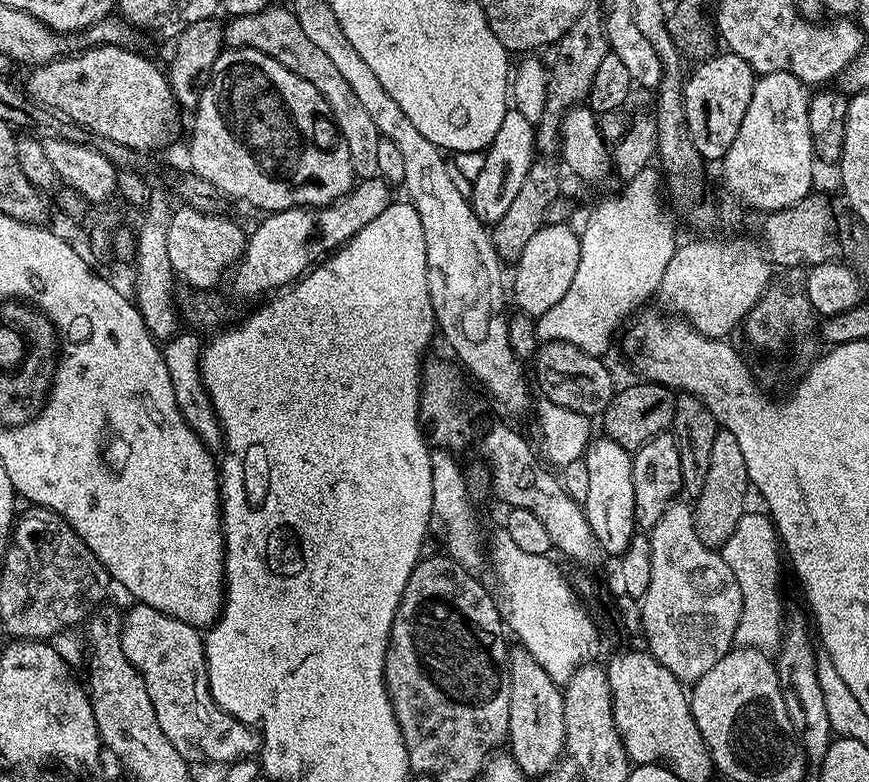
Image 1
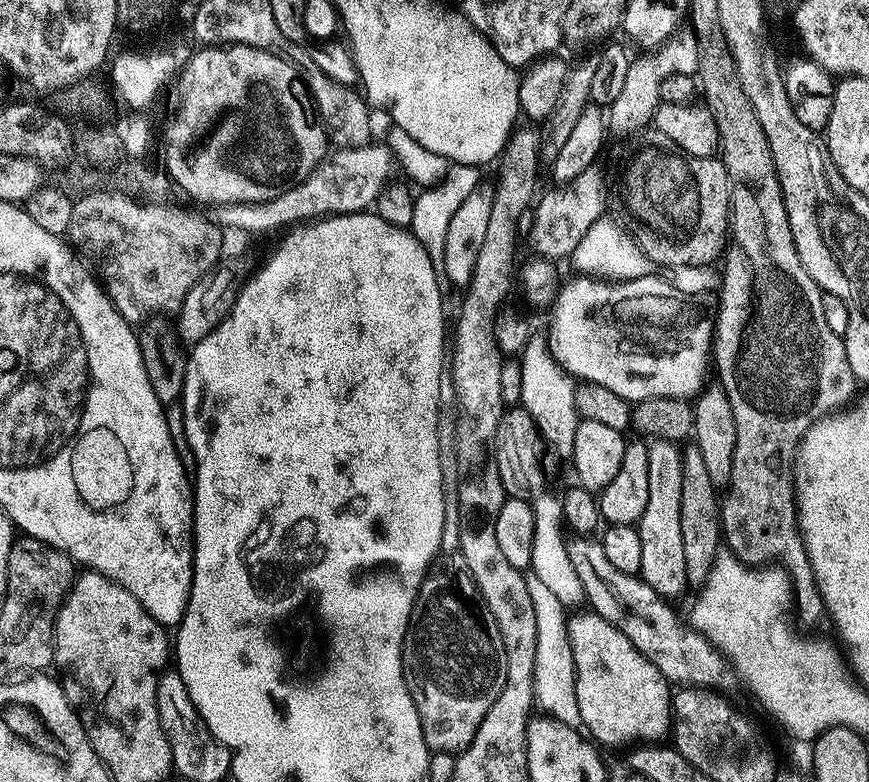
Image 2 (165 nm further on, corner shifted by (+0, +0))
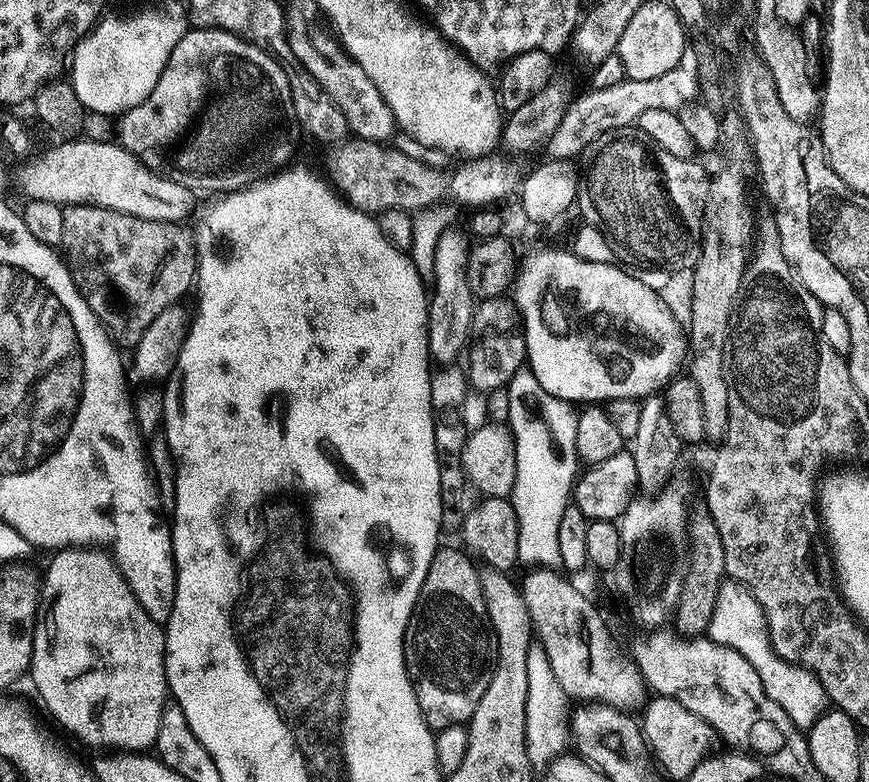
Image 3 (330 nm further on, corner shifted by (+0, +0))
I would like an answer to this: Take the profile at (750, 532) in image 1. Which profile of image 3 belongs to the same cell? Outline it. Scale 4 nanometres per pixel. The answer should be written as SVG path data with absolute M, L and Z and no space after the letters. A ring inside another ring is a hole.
M725 582L720 585L718 594L718 606L714 608L714 618L707 630L707 635L715 644L725 644L727 648L733 648L754 670L758 670L758 678L762 678L762 686L766 694L794 722L794 726L801 730L807 730L818 722L818 718L824 715L830 701L822 682L812 672L804 668L797 668L795 664L788 664L781 660L768 637L768 623L764 617L762 606L750 595L745 588L741 588L735 582Z

